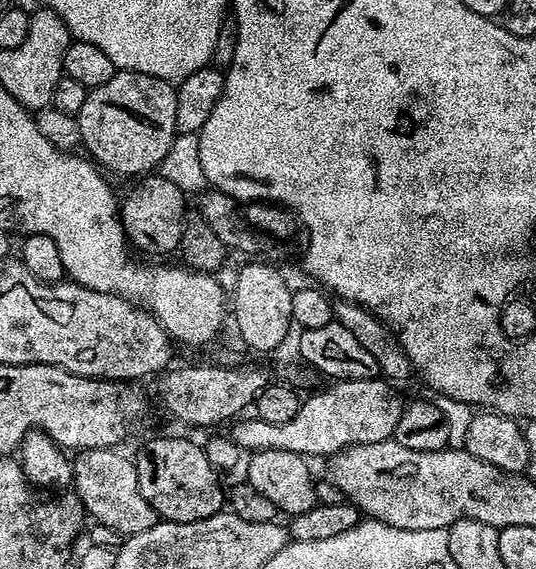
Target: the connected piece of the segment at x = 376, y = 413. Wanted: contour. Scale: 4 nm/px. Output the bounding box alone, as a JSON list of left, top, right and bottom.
[232,378,404,457]

